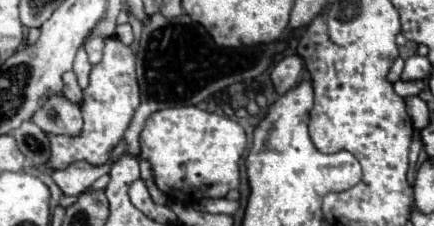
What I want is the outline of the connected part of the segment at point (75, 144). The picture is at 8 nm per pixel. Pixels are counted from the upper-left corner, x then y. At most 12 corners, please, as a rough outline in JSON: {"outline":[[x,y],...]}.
{"outline":[[105,38],[79,136],[47,134],[43,164],[107,164],[139,108],[135,52]]}

